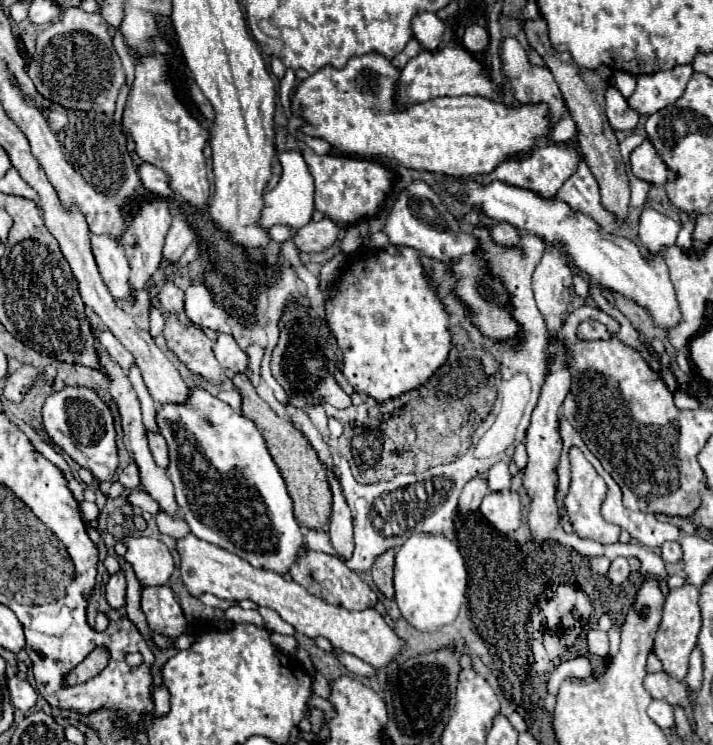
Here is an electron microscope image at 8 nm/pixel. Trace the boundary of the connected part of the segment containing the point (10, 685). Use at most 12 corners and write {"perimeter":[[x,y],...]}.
{"perimeter":[[7,679],[11,703],[29,711],[37,691],[25,679]]}

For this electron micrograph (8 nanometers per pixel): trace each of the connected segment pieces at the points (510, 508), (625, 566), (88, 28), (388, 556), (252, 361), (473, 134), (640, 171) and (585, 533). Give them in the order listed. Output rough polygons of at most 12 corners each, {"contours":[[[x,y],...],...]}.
{"contours":[[[489,493],[479,511],[501,533],[521,525],[517,493]],[[625,557],[611,561],[607,579],[621,585],[629,577],[629,563]],[[101,11],[37,35],[35,89],[113,115],[125,71]],[[387,551],[371,569],[377,589],[393,599],[393,559]],[[251,345],[249,357],[249,379],[257,387],[259,365],[263,357],[263,347]],[[379,53],[303,79],[291,113],[343,155],[449,177],[527,155],[545,105],[397,105]],[[645,139],[631,153],[633,175],[665,185],[677,175]],[[575,447],[565,509],[581,539],[617,543],[601,515],[605,481]]]}

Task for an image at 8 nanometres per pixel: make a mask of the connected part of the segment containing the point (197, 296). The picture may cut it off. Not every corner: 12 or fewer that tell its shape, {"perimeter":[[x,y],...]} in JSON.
{"perimeter":[[203,283],[185,291],[185,315],[201,329],[229,333],[225,311]]}

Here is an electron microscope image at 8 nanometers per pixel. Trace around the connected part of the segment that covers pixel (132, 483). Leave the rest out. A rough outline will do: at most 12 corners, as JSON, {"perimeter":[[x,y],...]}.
{"perimeter":[[135,463],[121,471],[119,483],[125,489],[139,487],[139,469]]}

